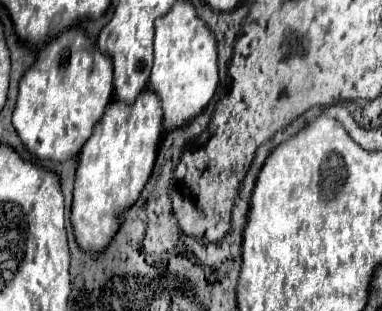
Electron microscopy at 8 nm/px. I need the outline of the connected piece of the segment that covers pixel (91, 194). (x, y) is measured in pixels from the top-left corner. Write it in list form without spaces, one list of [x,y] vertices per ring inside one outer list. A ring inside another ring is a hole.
[[[144,88],[134,104],[112,100],[94,126],[92,136],[78,154],[78,170],[72,202],[72,226],[76,242],[82,250],[100,252],[106,248],[112,232],[116,232],[118,214],[132,206],[144,190],[162,138],[160,98],[150,88]]]

